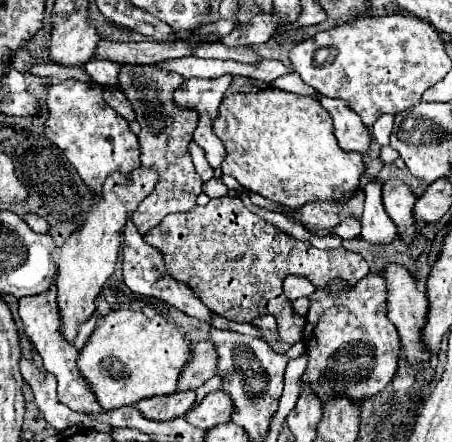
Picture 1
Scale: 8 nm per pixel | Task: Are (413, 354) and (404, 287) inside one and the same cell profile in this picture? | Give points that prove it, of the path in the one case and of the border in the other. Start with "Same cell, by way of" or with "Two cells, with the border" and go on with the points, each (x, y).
Same cell, by way of (407, 321)

